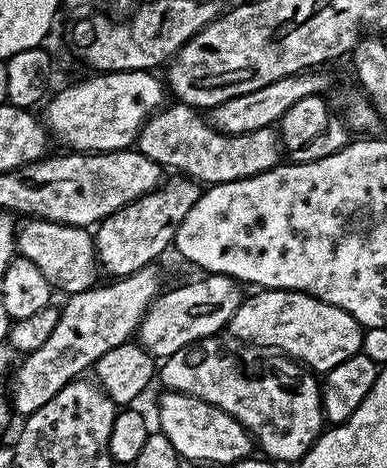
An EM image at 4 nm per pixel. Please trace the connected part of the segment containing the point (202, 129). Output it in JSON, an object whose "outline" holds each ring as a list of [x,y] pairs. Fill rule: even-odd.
{"outline":[[[166,104],[145,120],[135,147],[156,165],[166,170],[173,169],[169,171],[192,177],[194,181],[206,186],[254,177],[282,164],[283,146],[280,132],[276,128],[246,133],[220,133],[212,123],[201,117],[204,116],[189,105]]]}

